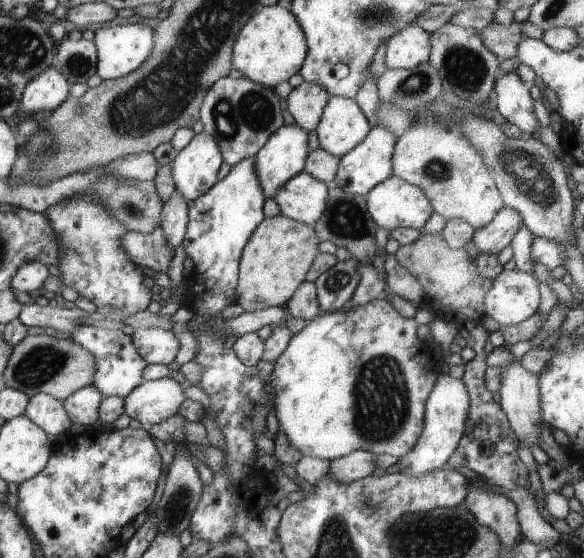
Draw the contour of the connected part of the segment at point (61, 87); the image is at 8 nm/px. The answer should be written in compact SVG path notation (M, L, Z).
M52 65L26 85L18 116L35 118L39 112L57 110L69 97L69 90L67 78Z

